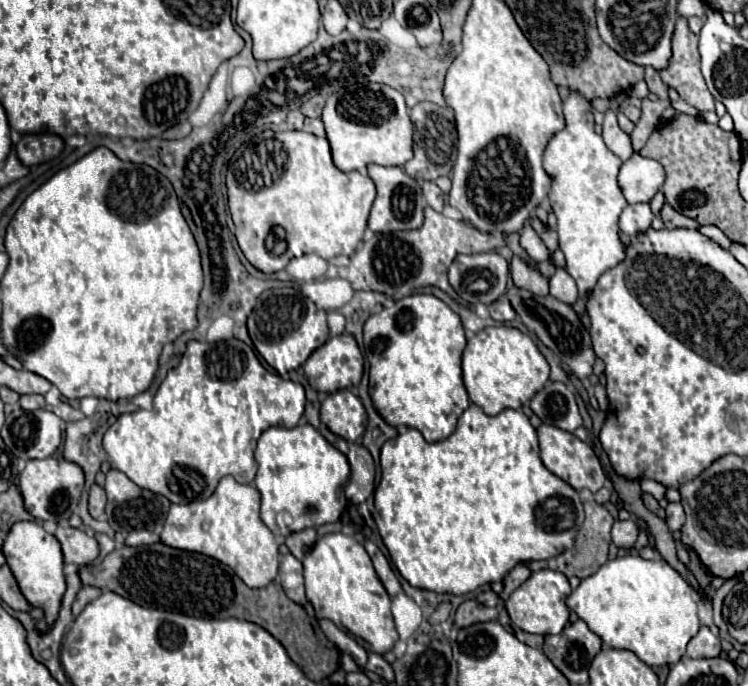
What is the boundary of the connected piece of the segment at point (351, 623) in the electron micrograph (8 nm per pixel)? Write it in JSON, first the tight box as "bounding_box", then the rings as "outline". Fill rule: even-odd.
{"bounding_box":[304,534,398,654],"outline":[[[326,534],[316,540],[314,548],[304,558],[306,598],[320,620],[342,624],[350,634],[364,640],[372,652],[384,654],[392,650],[398,632],[392,622],[392,600],[378,580],[372,560],[364,546],[346,534]]]}

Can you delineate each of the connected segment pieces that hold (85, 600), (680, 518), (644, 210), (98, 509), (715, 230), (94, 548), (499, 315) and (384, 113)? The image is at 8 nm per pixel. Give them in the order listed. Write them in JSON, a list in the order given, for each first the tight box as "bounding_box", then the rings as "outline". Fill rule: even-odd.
[{"bounding_box":[72,586,102,616],"outline":[[[84,586],[84,588],[80,588],[80,592],[78,592],[76,600],[74,600],[74,606],[72,606],[74,616],[78,616],[78,614],[82,612],[82,608],[84,608],[86,604],[90,604],[92,600],[96,600],[100,594],[102,594],[102,592],[100,592],[98,588],[92,588],[92,586]]]},{"bounding_box":[666,502,684,532],"outline":[[[678,502],[678,504],[668,504],[668,508],[666,508],[666,524],[668,524],[668,530],[670,532],[676,532],[676,530],[680,530],[682,526],[684,526],[684,510],[682,510],[682,504]]]},{"bounding_box":[620,202,654,236],"outline":[[[644,202],[628,204],[620,214],[620,230],[626,236],[636,236],[650,228],[652,218],[654,218],[654,214],[648,204],[644,204]]]},{"bounding_box":[88,484,106,518],"outline":[[[94,484],[90,488],[90,498],[88,498],[90,516],[92,518],[102,518],[104,516],[104,506],[106,506],[106,492],[98,484]]]},{"bounding_box":[698,224,732,248],"outline":[[[710,224],[710,226],[700,226],[698,230],[700,230],[704,236],[712,238],[714,242],[718,242],[722,248],[730,248],[730,244],[732,244],[730,238],[728,238],[728,236],[726,236],[718,226],[712,226],[712,224]]]},{"bounding_box":[56,528,98,566],"outline":[[[58,528],[56,534],[58,542],[62,544],[64,564],[76,564],[76,566],[88,566],[98,556],[98,542],[96,538],[84,534],[78,528]]]},{"bounding_box":[488,298,516,322],"outline":[[[506,298],[496,300],[494,304],[488,306],[488,309],[490,316],[492,316],[494,320],[498,320],[498,322],[510,322],[510,320],[516,318],[516,312],[514,312],[514,309]]]},{"bounding_box":[322,82,412,174],"outline":[[[366,82],[358,84],[354,90],[340,88],[330,94],[322,112],[322,122],[326,126],[326,136],[330,142],[332,158],[338,170],[342,172],[360,172],[366,174],[368,164],[380,166],[404,166],[412,160],[412,122],[404,98],[398,90]]]}]

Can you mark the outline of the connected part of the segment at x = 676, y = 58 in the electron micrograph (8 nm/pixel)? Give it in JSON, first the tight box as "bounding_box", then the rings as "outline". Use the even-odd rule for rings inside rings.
{"bounding_box":[660,18,714,110],"outline":[[[686,18],[676,22],[674,42],[672,42],[672,60],[670,66],[660,72],[664,84],[672,86],[690,106],[704,110],[714,110],[714,98],[706,88],[704,76],[700,72],[698,56],[698,36],[688,30]]]}

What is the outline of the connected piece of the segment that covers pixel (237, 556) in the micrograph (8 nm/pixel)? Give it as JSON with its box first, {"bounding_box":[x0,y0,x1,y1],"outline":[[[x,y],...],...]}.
{"bounding_box":[160,476,278,588],"outline":[[[224,476],[208,500],[190,504],[172,504],[160,540],[170,548],[182,548],[210,556],[238,574],[248,588],[262,588],[278,574],[278,546],[272,532],[260,520],[260,494],[254,486],[238,484]]]}

